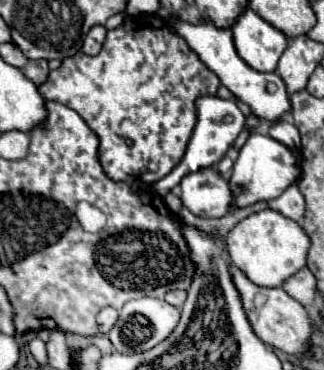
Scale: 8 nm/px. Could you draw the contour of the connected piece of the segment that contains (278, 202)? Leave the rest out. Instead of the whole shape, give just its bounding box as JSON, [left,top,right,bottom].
[268,185,306,223]

